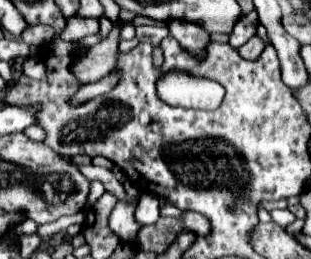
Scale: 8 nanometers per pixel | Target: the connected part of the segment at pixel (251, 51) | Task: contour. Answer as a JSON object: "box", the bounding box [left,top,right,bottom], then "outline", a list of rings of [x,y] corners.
{"box":[238,35,264,61],"outline":[[[254,35],[254,37],[248,39],[238,51],[240,51],[240,55],[242,55],[244,59],[254,61],[254,59],[258,59],[258,55],[262,53],[262,49],[264,49],[264,41],[262,41],[258,35]]]}

